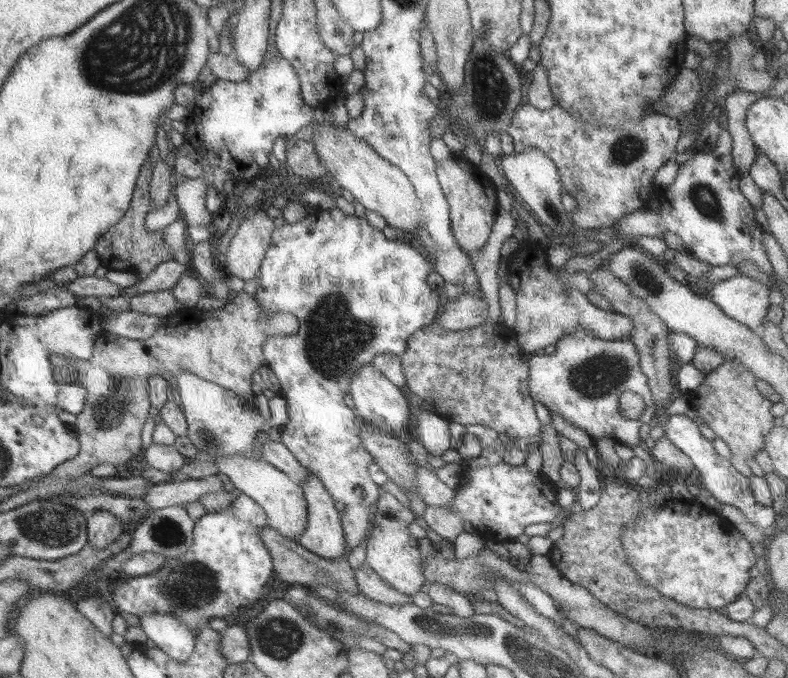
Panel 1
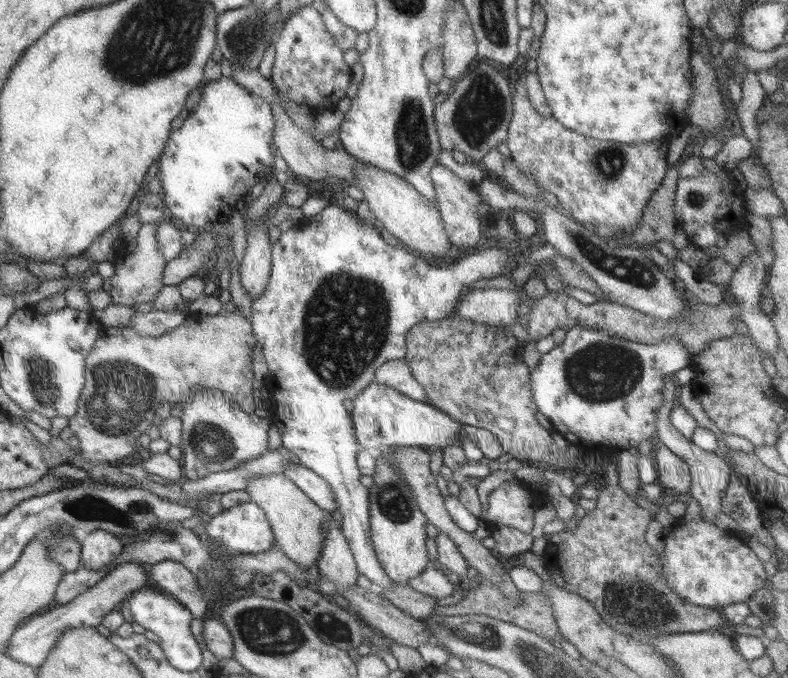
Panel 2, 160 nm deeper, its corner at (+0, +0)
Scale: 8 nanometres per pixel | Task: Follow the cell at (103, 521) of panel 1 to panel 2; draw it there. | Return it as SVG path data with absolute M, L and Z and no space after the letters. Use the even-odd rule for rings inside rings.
M108 531L89 533L81 544L82 566L90 570L102 570L121 556L125 540Z

